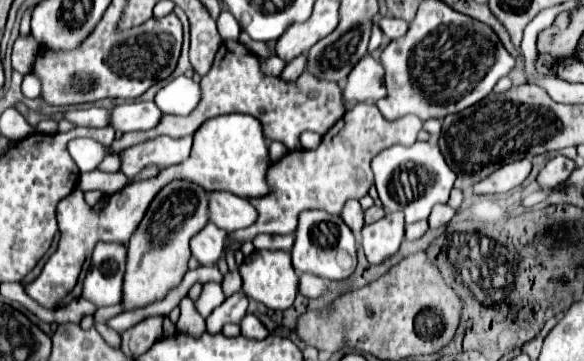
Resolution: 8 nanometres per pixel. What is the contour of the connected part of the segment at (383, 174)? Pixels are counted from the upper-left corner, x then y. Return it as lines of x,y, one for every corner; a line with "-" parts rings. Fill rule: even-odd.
415,142
409,148
405,148
401,144
391,146
373,158
371,168
375,174
375,186
377,186
377,192
379,192
379,198
383,202
385,212
403,212
407,224
427,220
427,216
435,204
441,204
441,202
445,204
449,200
449,192
451,192
453,182
455,182
455,174
445,164
443,154
439,152
437,146
431,146
429,142
-
403,170
405,172
421,170
425,180
421,182
421,186
405,190
405,188
401,188
401,172

